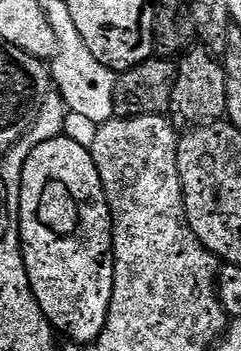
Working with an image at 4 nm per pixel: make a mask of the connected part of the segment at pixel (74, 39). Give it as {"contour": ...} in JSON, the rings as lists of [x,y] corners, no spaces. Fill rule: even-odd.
{"contour":[[[73,31],[69,36],[57,35],[56,55],[51,57],[51,64],[51,83],[54,85],[55,91],[60,93],[68,112],[82,114],[83,117],[90,118],[90,121],[96,125],[105,124],[107,120],[113,119],[112,95],[117,73],[113,72],[111,68],[102,66],[102,62],[98,62],[98,58],[94,58],[94,54],[90,54],[86,42],[82,42],[82,34]]]}

